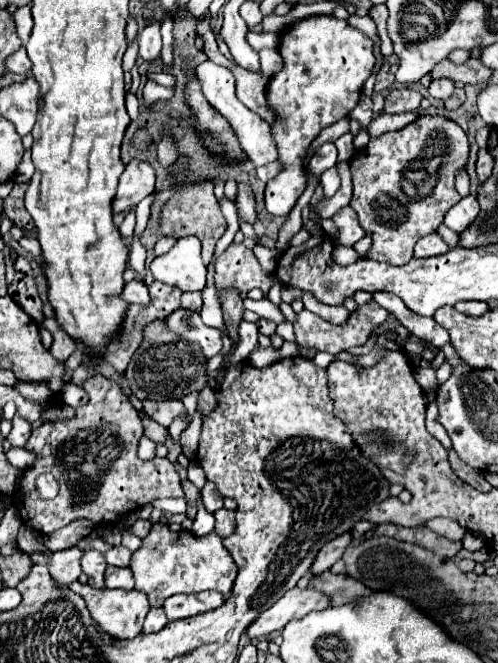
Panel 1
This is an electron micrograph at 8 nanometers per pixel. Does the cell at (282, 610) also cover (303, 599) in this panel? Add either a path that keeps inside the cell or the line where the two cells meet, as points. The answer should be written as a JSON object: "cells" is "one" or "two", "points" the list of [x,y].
{"cells":"one","points":[[292,603]]}

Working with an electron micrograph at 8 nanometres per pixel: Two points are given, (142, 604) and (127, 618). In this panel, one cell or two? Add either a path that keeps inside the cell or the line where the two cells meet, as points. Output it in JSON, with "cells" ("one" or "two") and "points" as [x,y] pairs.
{"cells":"one","points":[[134,610]]}

